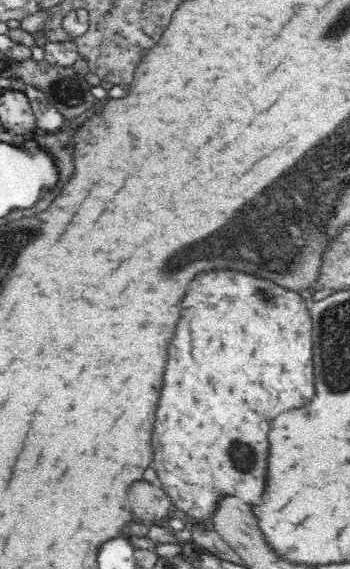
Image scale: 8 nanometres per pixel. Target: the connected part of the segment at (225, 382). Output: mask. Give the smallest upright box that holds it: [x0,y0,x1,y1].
[152,272,316,524]

